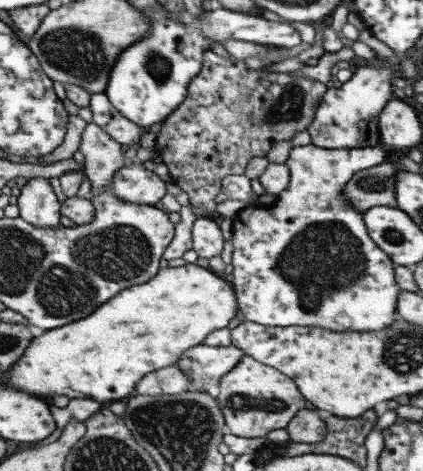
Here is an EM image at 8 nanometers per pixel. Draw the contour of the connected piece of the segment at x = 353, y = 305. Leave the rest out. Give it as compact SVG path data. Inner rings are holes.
M307 144L297 147L292 147L289 150L289 155L284 161L288 167L288 186L278 193L275 202L267 206L260 206L258 203L253 203L243 210L240 210L232 217L232 232L231 243L233 250L231 252L232 279L230 283L236 297L236 306L241 312L244 319L252 321L259 325L273 326L274 328L289 328L292 326L309 326L317 325L329 331L375 331L375 329L383 329L392 324L395 314L395 302L399 293L399 286L394 280L395 264L389 259L386 253L383 253L374 241L367 235L364 221L362 220L362 212L357 211L352 207L341 190L344 183L355 173L362 169L367 169L379 165L385 161L387 154L378 146L359 147L359 148L343 148L343 149L323 149L316 145Z

